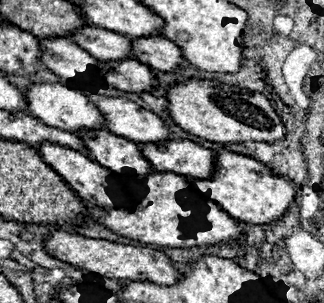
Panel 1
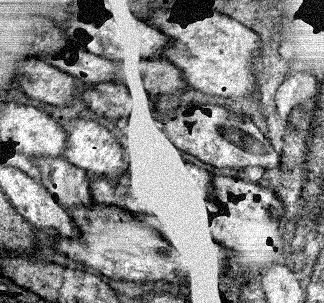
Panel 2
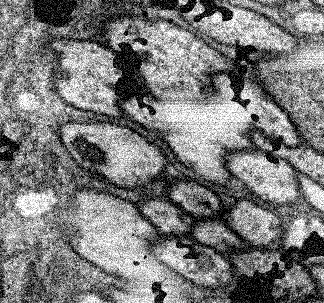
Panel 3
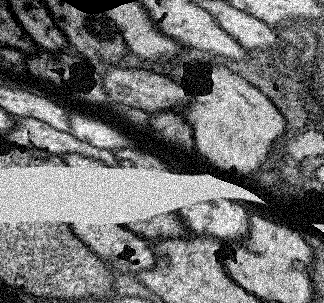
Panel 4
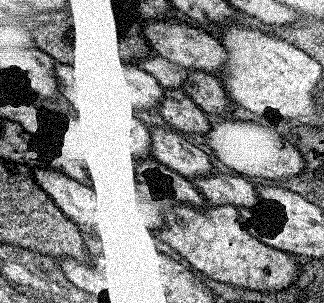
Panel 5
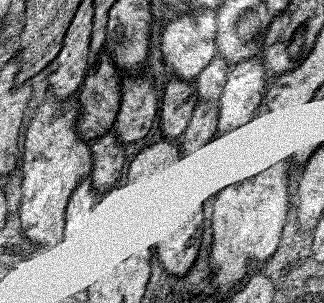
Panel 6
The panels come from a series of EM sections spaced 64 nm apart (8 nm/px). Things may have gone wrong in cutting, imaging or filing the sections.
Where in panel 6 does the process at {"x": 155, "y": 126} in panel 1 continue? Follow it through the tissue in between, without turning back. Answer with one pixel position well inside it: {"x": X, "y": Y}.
{"x": 137, "y": 114}

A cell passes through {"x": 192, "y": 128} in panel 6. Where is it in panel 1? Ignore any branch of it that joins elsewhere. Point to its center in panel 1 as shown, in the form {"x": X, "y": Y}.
{"x": 157, "y": 52}

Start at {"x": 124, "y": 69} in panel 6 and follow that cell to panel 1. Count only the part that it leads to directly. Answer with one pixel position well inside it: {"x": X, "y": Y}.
{"x": 66, "y": 109}

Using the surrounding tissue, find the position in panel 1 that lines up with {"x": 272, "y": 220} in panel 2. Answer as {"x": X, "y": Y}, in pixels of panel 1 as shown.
{"x": 288, "y": 195}

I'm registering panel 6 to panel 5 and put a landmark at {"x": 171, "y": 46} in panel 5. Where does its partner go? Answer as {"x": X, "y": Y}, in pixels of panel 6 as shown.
{"x": 245, "y": 73}

